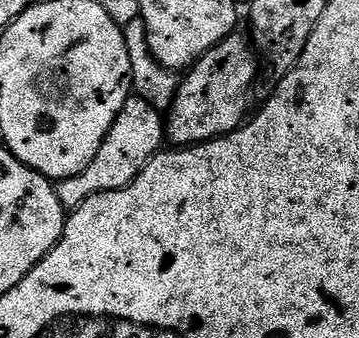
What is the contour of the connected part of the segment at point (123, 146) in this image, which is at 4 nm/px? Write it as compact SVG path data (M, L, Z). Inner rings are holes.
M132 95L128 97L125 107L121 107L121 115L109 127L109 135L105 135L105 143L101 143L101 151L97 151L97 159L81 171L81 175L73 175L69 179L55 185L57 199L61 199L64 210L74 211L98 193L117 191L129 187L141 175L141 171L155 158L165 145L165 117L160 110L154 109L145 99Z

